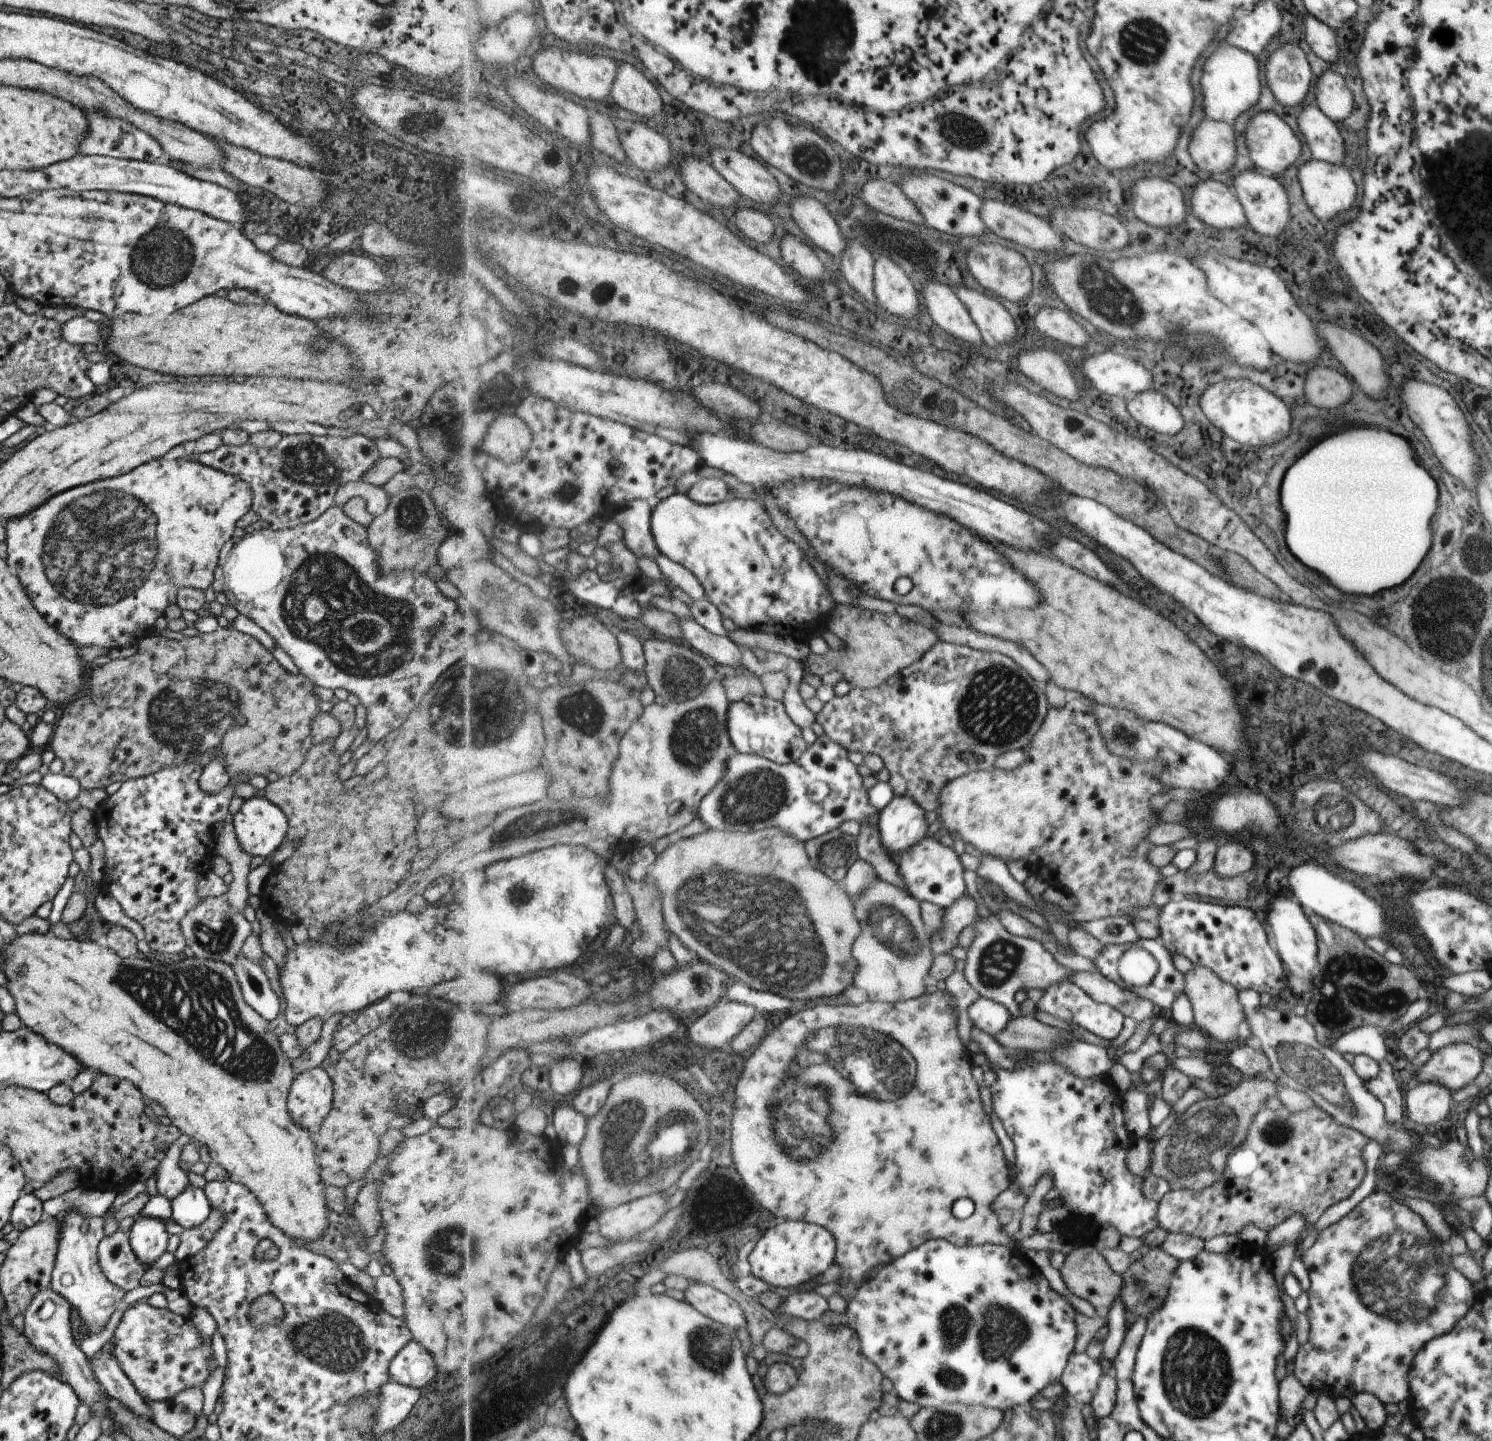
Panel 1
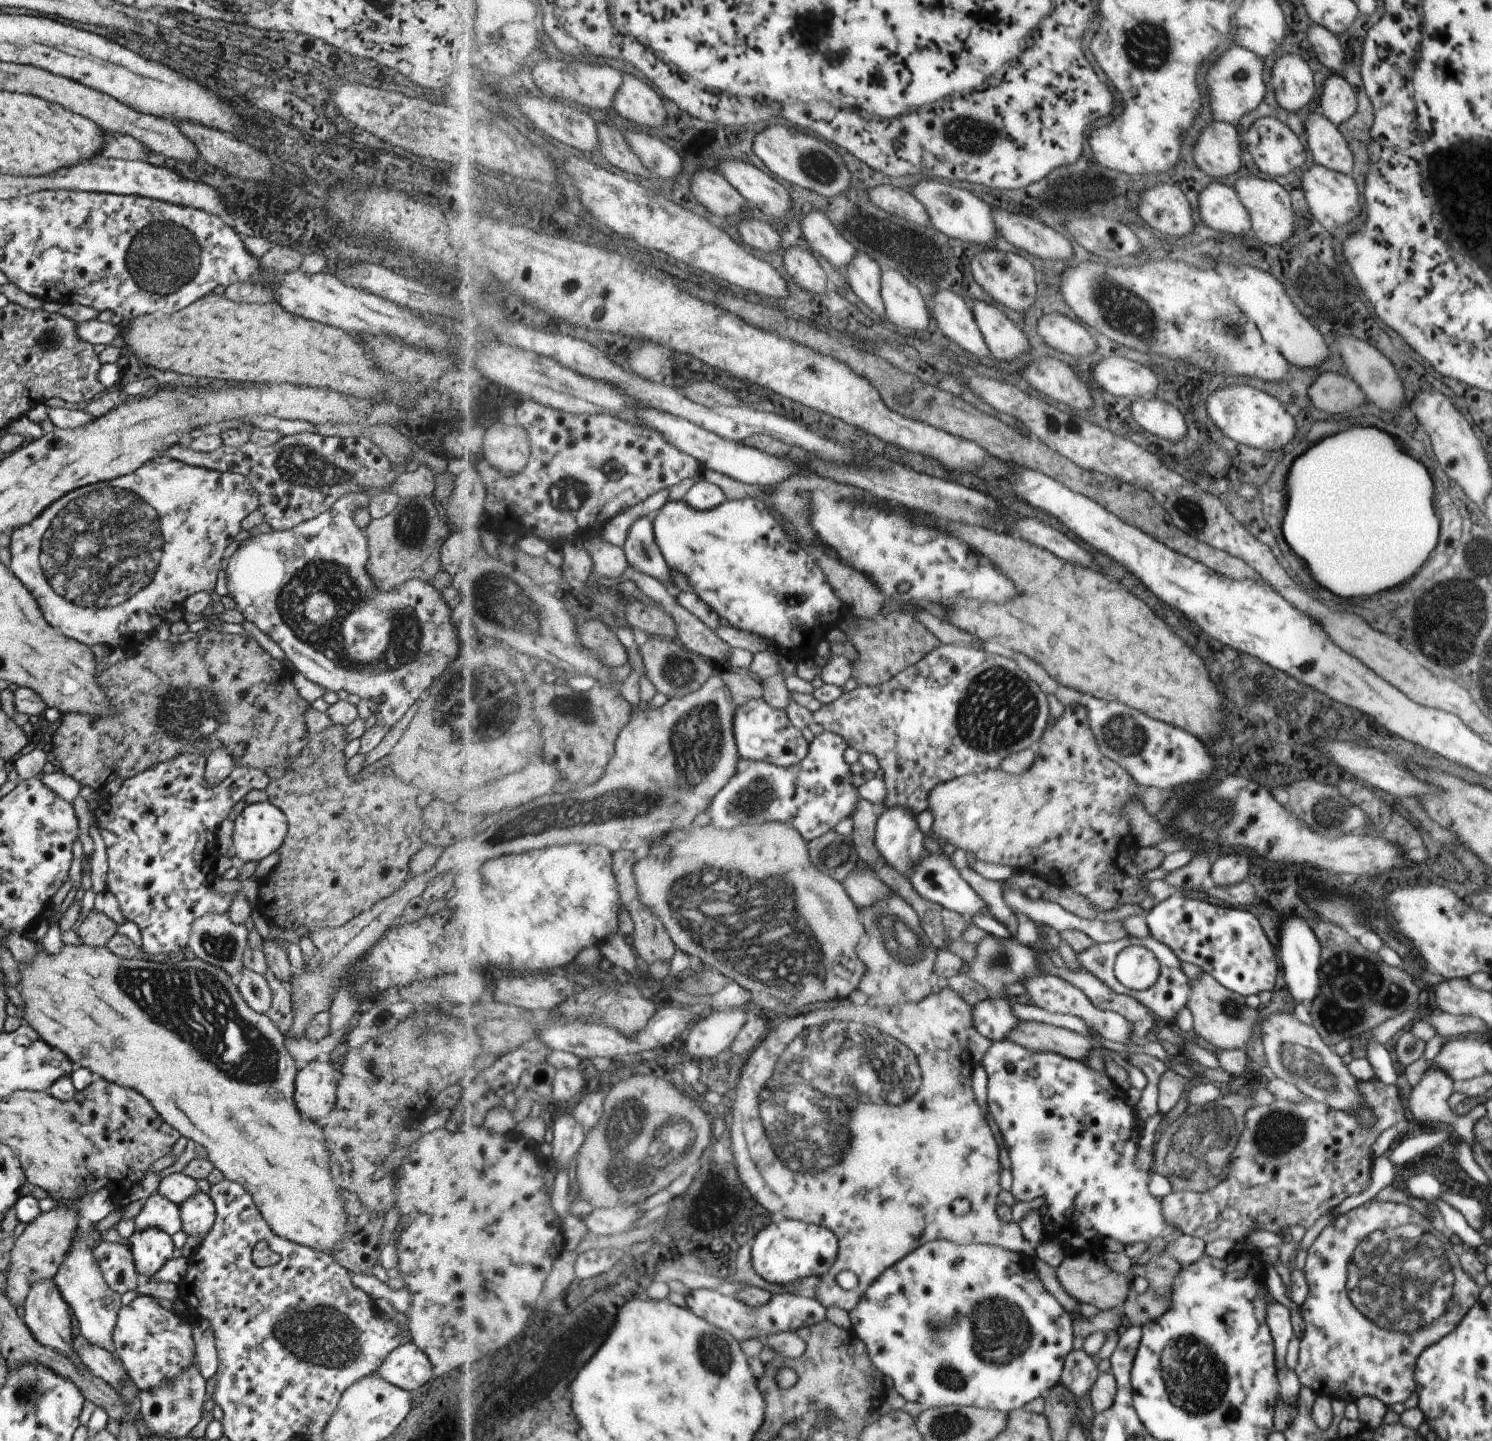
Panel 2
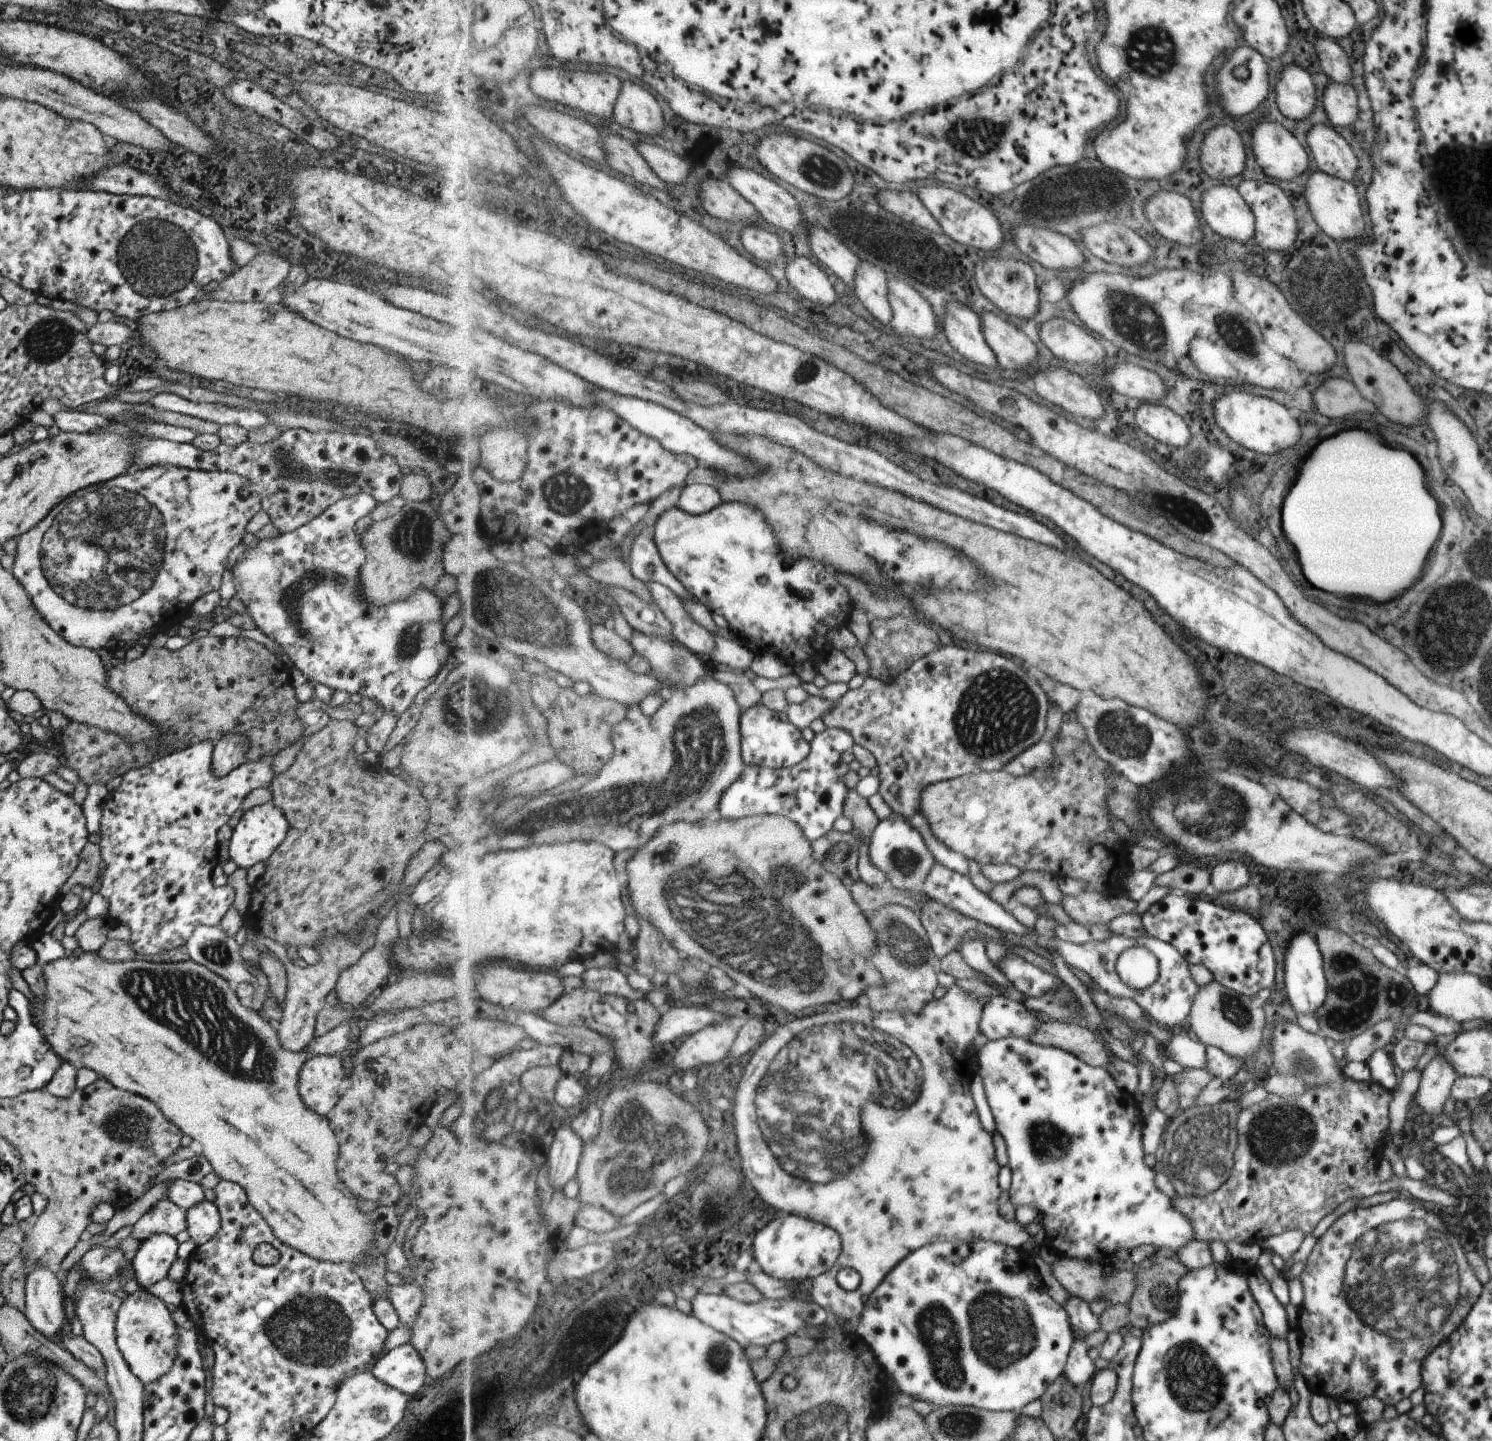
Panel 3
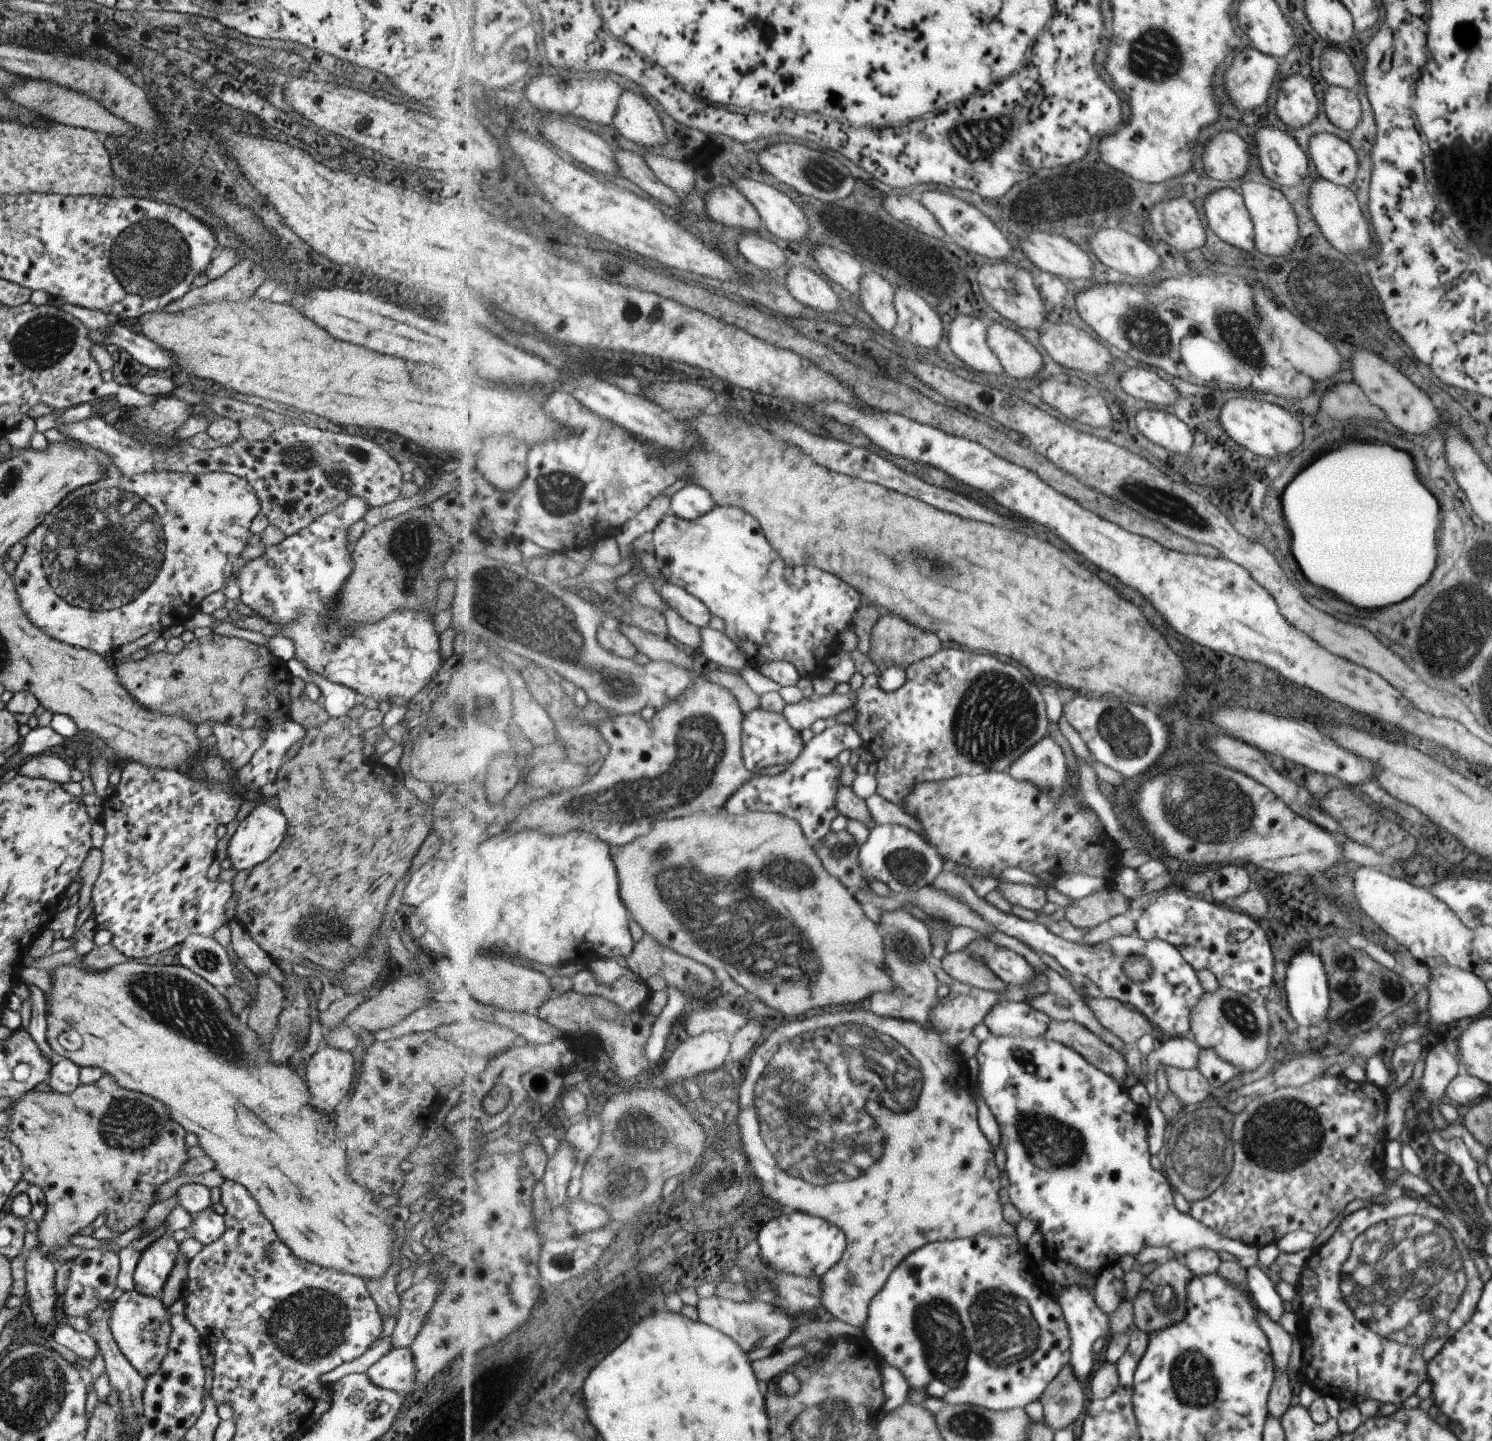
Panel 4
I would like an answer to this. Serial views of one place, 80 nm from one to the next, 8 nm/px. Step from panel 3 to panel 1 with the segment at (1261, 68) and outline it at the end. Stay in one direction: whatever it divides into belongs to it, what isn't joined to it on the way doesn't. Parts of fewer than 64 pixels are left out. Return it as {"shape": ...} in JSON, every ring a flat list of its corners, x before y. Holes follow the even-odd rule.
{"shape":[[1221,41,1203,64,1199,86,1203,114,1214,121,1232,122,1241,112,1255,106,1259,98,1261,84,1259,84,1257,62,1251,53]]}

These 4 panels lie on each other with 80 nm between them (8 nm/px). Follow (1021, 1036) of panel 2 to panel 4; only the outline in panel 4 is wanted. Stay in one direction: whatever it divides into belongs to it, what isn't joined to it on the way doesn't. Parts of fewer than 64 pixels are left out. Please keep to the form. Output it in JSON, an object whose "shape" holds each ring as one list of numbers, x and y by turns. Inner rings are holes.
{"shape":[[1053,1021,1044,1038,1077,1050,1092,1066,1115,1078,1117,1083,1125,1084,1127,1062,1124,1056,1107,1045,1089,1028,1073,1021]]}

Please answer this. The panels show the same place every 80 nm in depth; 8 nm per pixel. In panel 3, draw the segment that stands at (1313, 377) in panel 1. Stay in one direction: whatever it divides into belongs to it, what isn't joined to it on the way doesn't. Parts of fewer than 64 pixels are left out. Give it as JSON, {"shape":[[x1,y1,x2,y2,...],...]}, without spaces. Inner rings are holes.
{"shape":[[1327,378,1311,393,1315,410,1327,418,1349,416,1353,412,1373,412,1371,401,1364,399,1349,378]]}

